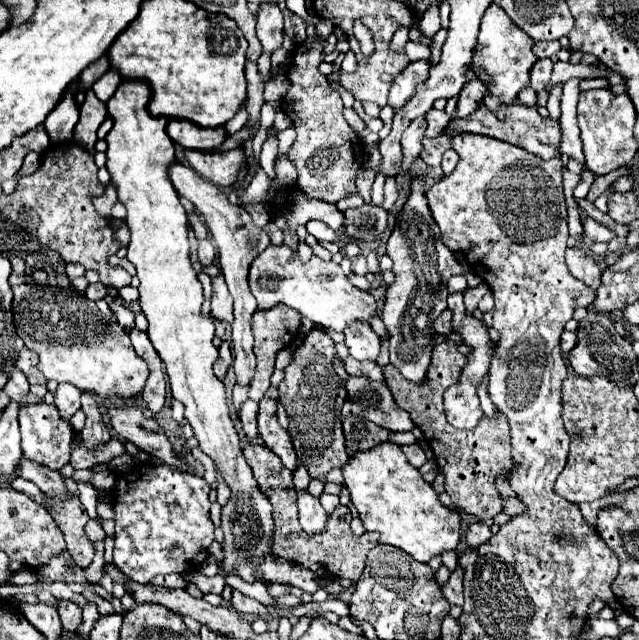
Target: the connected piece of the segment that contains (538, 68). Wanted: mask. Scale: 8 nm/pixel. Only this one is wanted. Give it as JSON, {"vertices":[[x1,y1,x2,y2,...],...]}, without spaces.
{"vertices":[[537,59,537,63,531,67,529,75,531,75,531,87,535,91,541,91,547,87,549,79,551,79,551,59]]}

